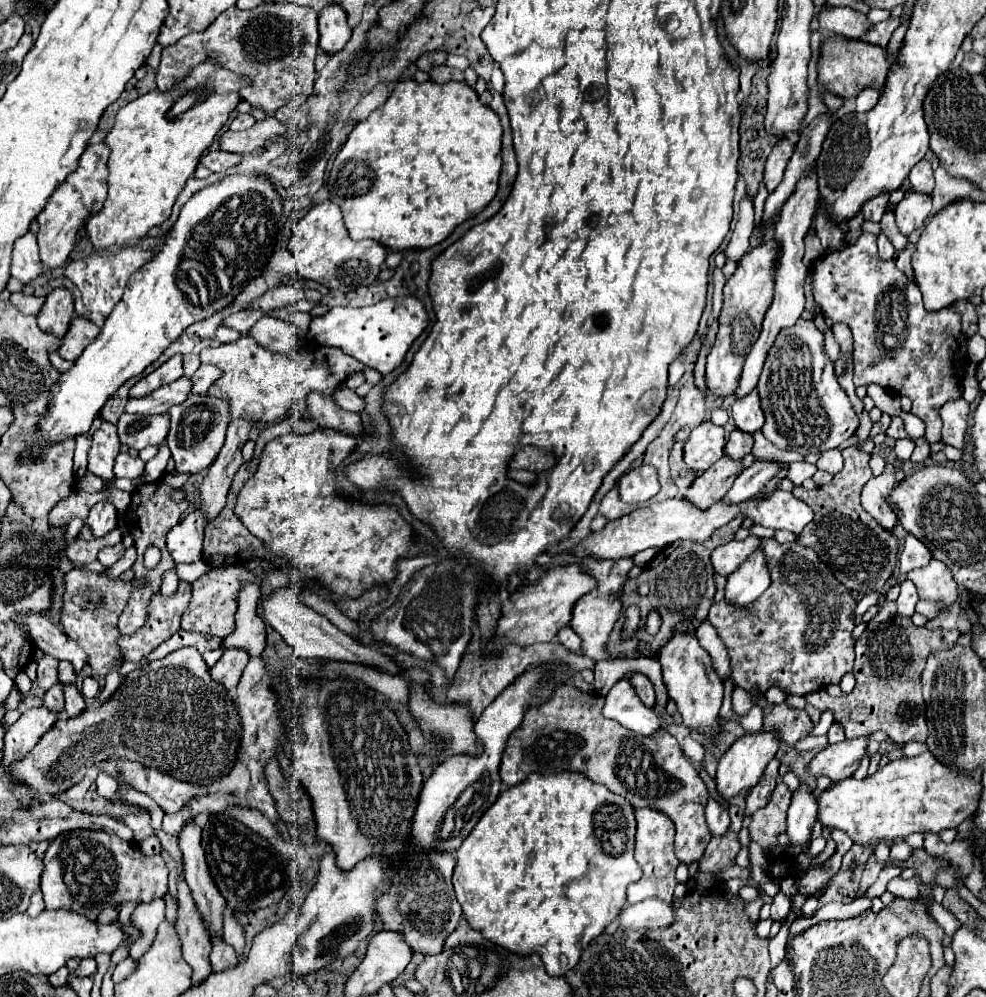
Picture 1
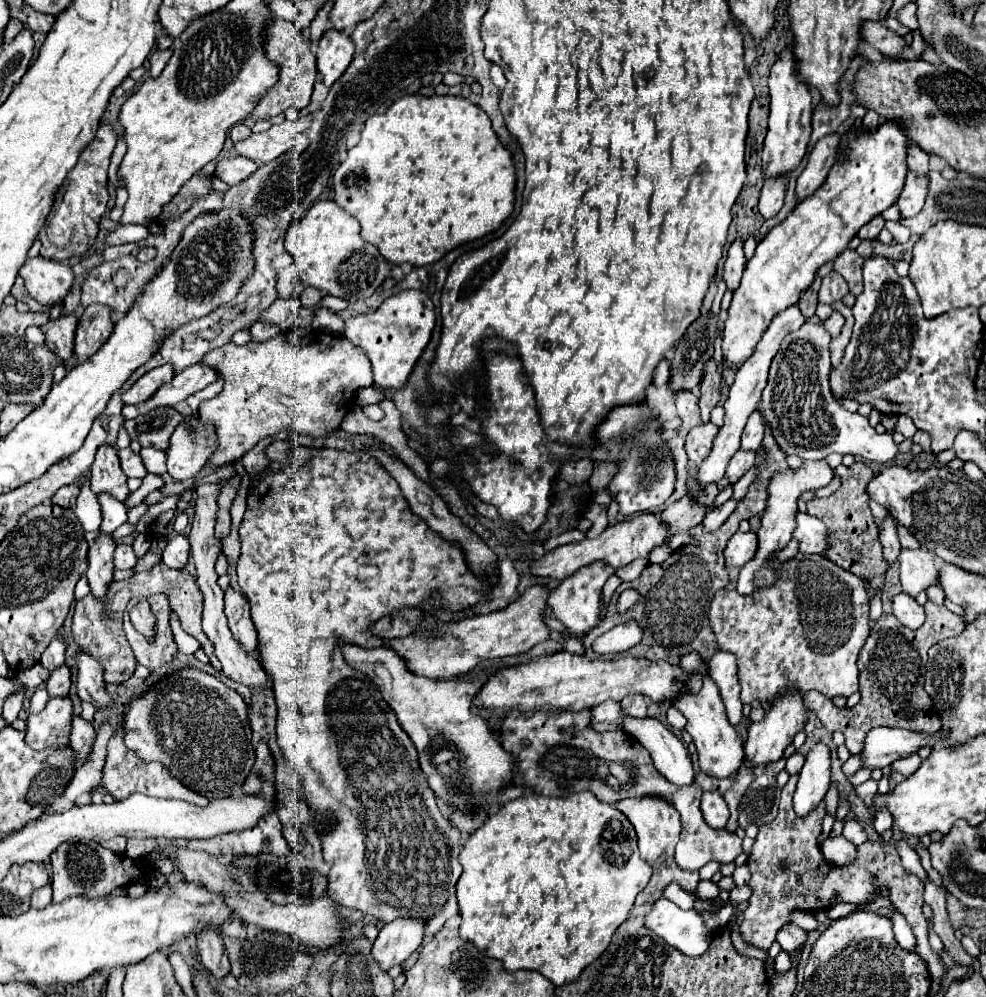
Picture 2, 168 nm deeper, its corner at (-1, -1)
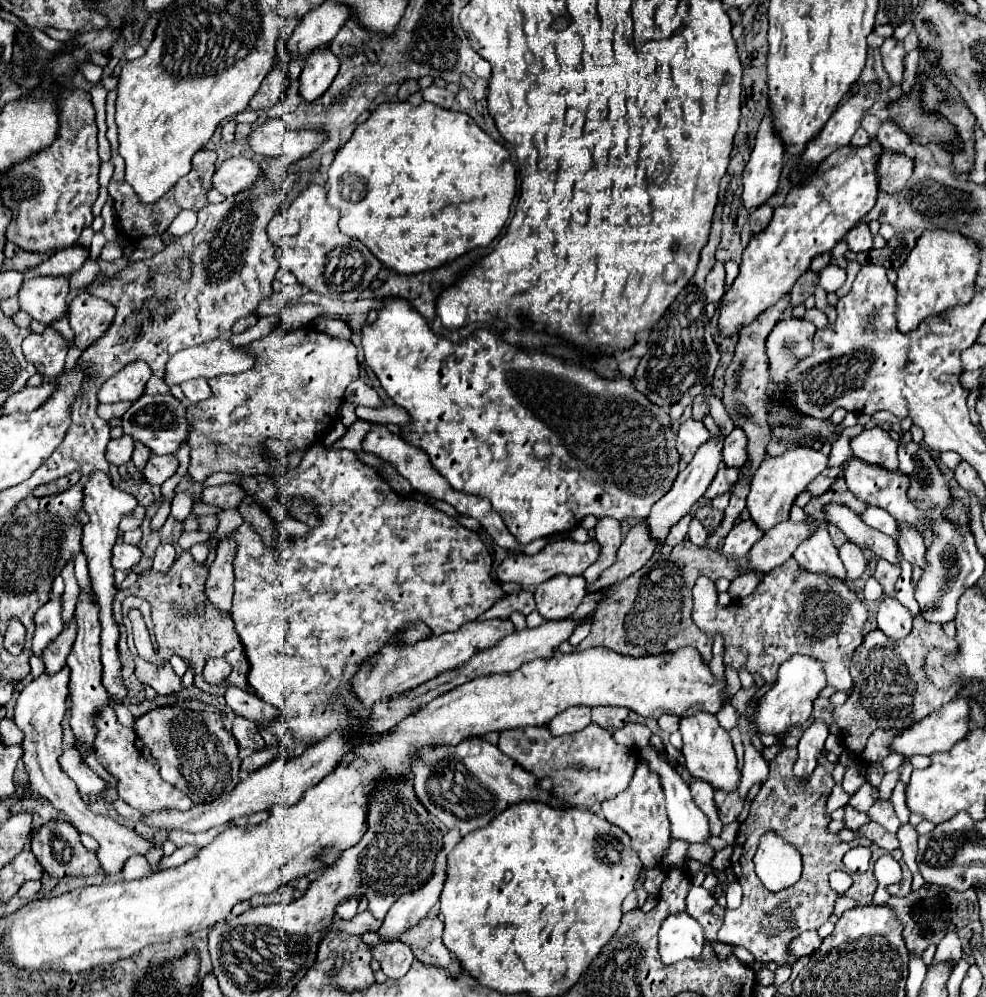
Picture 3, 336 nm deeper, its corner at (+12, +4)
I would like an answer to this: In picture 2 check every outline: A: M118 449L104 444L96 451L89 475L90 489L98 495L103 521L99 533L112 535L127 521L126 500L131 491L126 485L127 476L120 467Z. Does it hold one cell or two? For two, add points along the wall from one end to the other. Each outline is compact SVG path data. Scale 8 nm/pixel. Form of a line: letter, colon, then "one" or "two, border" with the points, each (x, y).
A: two, border (98, 495), (102, 492), (108, 493), (124, 504)

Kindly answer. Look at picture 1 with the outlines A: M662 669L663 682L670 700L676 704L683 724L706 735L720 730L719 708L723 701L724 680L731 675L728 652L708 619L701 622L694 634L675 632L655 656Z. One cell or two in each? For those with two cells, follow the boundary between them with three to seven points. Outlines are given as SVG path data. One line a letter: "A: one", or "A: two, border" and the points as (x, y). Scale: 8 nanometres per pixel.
A: two, border (693, 634), (696, 636), (700, 646), (709, 655), (714, 670), (723, 680)

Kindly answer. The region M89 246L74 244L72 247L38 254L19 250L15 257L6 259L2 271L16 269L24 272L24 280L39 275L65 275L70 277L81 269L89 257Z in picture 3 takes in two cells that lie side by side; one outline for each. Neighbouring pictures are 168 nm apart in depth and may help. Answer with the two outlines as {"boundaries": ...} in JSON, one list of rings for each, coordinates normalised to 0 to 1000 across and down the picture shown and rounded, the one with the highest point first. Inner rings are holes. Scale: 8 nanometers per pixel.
{"boundaries":[[[[75,245],[73,248],[53,253],[52,257],[41,266],[37,266],[24,273],[24,281],[40,276],[66,276],[71,278],[82,270],[90,258],[90,247]]],[[[19,251],[15,258],[10,260],[7,259],[5,261],[2,272],[16,270],[16,272],[25,273],[27,270],[31,270],[37,268],[37,266],[41,266],[43,262],[46,262],[46,260],[50,259],[52,255],[53,253],[39,255]]]]}

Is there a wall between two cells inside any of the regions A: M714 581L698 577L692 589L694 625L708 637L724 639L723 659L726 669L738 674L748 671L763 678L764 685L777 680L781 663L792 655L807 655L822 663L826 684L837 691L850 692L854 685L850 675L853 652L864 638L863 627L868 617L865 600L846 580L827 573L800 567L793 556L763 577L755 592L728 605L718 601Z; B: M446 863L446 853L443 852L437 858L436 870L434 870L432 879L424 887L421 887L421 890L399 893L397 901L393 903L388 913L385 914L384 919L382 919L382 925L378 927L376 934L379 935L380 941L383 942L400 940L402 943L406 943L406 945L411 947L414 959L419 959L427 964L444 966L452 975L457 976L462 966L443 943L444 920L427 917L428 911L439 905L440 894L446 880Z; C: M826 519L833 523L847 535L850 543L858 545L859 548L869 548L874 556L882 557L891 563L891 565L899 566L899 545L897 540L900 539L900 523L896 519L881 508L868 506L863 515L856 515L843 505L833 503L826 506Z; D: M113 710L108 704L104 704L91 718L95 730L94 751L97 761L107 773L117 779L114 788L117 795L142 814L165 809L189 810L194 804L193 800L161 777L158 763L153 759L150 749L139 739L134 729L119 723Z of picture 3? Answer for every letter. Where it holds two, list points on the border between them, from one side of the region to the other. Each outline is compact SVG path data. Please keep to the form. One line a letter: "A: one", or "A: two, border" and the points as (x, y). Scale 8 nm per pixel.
A: one
B: two, border (427, 917), (411, 927), (400, 939)
C: two, border (860, 515), (860, 518), (865, 523), (884, 534), (892, 536), (896, 540)
D: one

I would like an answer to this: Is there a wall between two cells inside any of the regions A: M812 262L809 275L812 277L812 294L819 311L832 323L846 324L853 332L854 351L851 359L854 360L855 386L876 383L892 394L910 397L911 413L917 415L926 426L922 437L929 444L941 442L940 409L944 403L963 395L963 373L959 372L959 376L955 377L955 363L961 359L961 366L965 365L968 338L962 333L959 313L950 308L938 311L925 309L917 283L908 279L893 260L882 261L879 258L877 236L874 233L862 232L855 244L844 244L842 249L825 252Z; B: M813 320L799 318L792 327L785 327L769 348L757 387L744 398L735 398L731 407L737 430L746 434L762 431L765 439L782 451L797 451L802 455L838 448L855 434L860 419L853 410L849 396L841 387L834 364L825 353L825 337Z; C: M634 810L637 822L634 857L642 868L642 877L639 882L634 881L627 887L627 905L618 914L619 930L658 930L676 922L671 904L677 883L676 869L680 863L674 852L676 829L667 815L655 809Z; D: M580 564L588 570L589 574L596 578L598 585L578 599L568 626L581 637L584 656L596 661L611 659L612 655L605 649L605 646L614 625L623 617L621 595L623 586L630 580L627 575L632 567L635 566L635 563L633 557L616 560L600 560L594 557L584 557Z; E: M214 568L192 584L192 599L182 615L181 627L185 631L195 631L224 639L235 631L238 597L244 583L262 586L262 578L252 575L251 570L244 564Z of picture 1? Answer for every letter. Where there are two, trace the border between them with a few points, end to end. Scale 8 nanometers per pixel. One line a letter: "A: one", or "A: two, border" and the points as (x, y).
A: one
B: two, border (756, 388), (760, 409), (764, 416), (760, 430)
C: two, border (670, 903), (661, 898), (650, 897), (627, 905)
D: one
E: one

